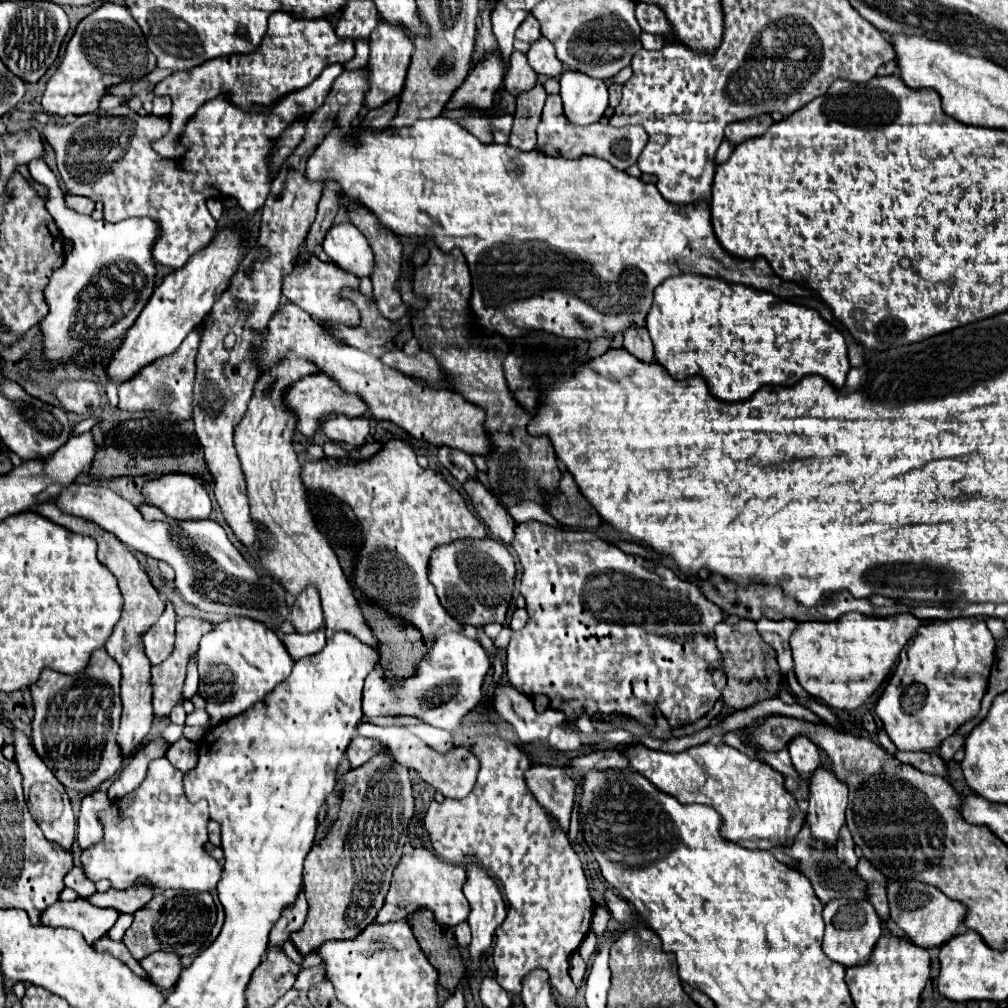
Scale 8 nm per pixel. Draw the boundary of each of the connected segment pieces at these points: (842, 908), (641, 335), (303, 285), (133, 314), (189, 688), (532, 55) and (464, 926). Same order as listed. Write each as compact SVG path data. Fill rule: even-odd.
M832 900L830 904L824 906L824 922L826 922L826 932L824 932L824 940L822 940L824 954L830 960L834 960L846 968L866 962L882 934L880 918L878 918L874 906L866 900L862 900L862 902Z
M628 328L624 334L622 348L628 350L632 356L636 356L640 362L654 362L654 346L646 332L646 328Z
M312 256L310 262L306 262L306 264L300 264L300 260L296 260L294 272L284 282L284 296L292 304L304 308L318 322L334 320L334 322L346 322L350 326L356 326L358 324L358 310L354 308L354 304L350 304L350 300L340 298L340 290L344 286L358 288L358 278L354 274L348 274L346 270L334 266L334 264L320 262L316 256Z
M30 160L28 172L34 182L46 188L46 210L52 214L64 238L74 242L74 250L66 256L64 266L52 274L46 286L50 312L42 318L40 330L50 366L54 360L72 356L76 350L90 348L90 344L106 346L134 324L156 286L152 246L160 238L160 224L152 218L128 218L112 224L82 216L64 204L64 192L44 160Z
M191 659L188 664L187 675L183 687L183 696L185 700L189 700L194 694L197 693L199 679L196 660Z
M546 38L536 40L530 46L530 52L526 56L528 56L528 64L532 66L532 70L536 74L542 74L548 78L558 78L558 74L562 72L562 64L556 58L556 50Z
M462 922L462 924L458 924L456 928L454 928L454 934L456 934L456 940L458 940L458 944L460 946L468 946L470 944L470 926L468 926L468 922Z

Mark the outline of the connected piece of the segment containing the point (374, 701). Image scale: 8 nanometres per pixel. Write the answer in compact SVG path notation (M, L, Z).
M460 632L442 634L422 656L412 676L392 682L380 676L378 670L366 676L362 698L364 716L414 716L424 724L452 732L462 724L462 718L480 704L482 682L488 668L490 660L476 640Z

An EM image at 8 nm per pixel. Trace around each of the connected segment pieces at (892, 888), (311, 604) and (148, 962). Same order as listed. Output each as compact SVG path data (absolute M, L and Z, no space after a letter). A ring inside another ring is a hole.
M892 882L888 886L888 902L892 920L912 938L912 942L920 948L932 950L940 948L952 936L958 934L960 924L966 918L966 906L958 900L948 898L940 888L934 888L924 882Z
M306 586L298 596L290 612L290 622L296 626L296 632L314 632L322 626L322 606L320 596L314 586Z
M152 952L150 956L142 958L140 966L146 970L148 980L164 990L170 990L182 972L180 958L170 952Z

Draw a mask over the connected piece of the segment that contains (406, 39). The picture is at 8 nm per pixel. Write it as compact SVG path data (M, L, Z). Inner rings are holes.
M378 24L374 36L370 36L370 58L366 64L368 70L368 92L364 98L364 106L380 108L382 104L396 98L404 88L404 78L408 72L408 64L412 58L412 40L406 32L398 32L398 28L386 28L386 24Z

